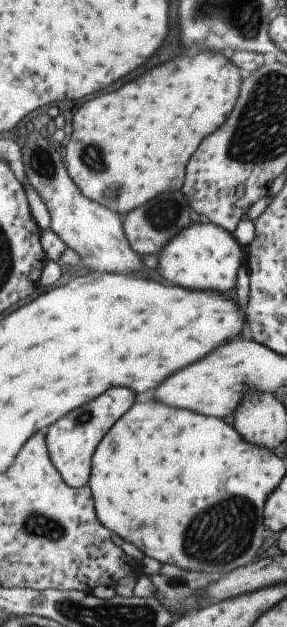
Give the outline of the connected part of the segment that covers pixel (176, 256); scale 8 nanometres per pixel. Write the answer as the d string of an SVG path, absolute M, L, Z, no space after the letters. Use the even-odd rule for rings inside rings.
M204 219L194 221L189 227L175 233L175 237L171 237L161 247L161 251L157 253L159 273L169 283L179 285L183 289L217 291L224 295L235 288L235 274L244 261L241 250L242 247L239 247L229 231Z

